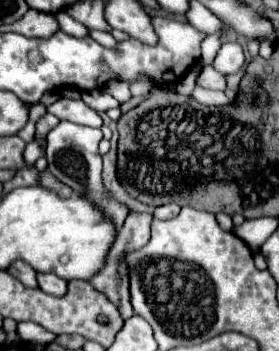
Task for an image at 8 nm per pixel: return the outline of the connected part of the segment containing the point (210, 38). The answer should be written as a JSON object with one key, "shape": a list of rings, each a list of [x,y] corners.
{"shape":[[[219,31],[217,35],[207,35],[205,37],[205,41],[203,41],[203,55],[201,55],[201,65],[211,65],[213,63],[213,59],[215,59],[215,55],[217,55],[217,51],[219,51],[219,47],[221,47],[221,35],[223,35],[223,31]]]}

